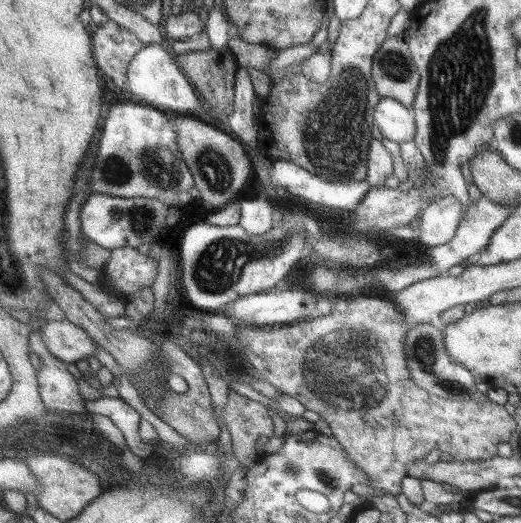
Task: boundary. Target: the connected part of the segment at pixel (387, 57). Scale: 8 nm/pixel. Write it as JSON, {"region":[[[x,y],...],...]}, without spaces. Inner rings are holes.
{"region":[[[402,36],[386,37],[381,49],[374,55],[373,78],[375,87],[382,97],[397,99],[404,107],[411,109],[417,98],[421,73],[410,51],[409,44]]]}

